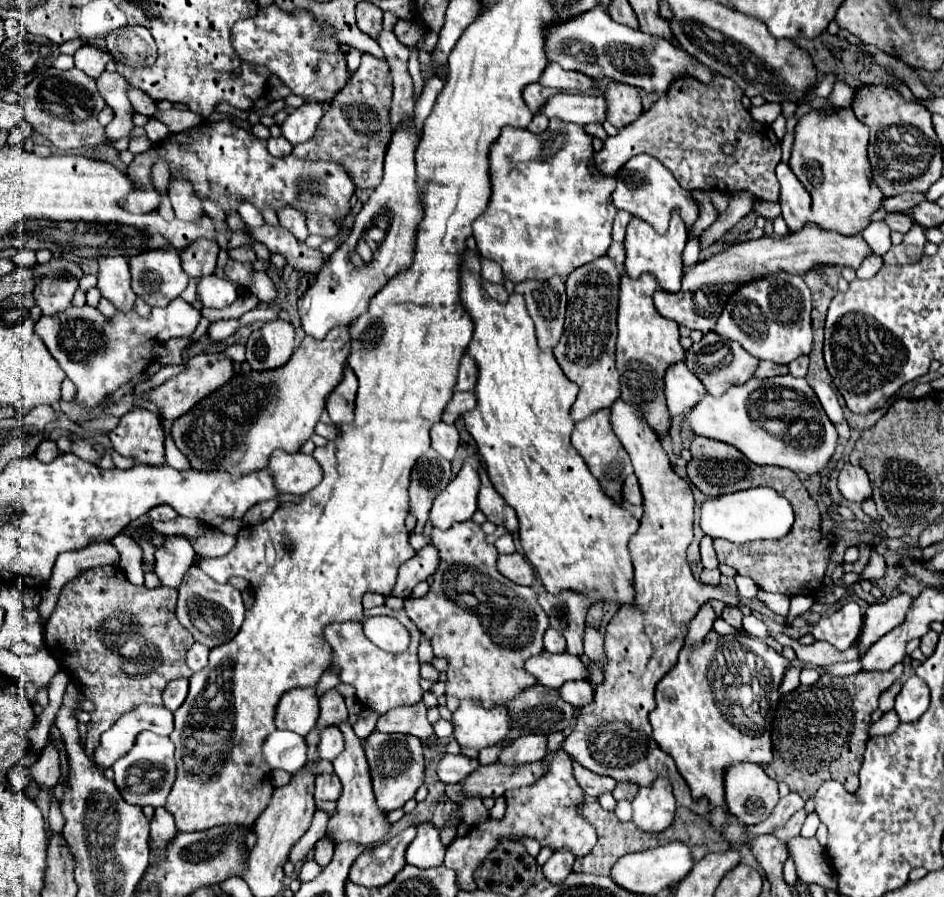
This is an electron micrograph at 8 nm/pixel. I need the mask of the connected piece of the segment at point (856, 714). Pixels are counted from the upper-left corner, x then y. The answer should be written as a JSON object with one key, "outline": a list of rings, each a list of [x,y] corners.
{"outline":[[[903,664],[887,672],[859,672],[853,676],[825,676],[805,690],[797,688],[783,694],[773,724],[773,762],[763,770],[775,782],[785,782],[791,792],[809,800],[827,780],[839,780],[847,792],[859,788],[859,768],[869,740],[871,714],[877,700],[899,676]]]}

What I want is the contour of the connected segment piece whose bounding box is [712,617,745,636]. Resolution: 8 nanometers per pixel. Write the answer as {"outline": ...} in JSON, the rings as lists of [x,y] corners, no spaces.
{"outline":[[[717,618],[713,624],[712,630],[716,631],[719,635],[741,635],[745,634],[741,628],[735,630],[732,626],[727,624],[722,618]]]}

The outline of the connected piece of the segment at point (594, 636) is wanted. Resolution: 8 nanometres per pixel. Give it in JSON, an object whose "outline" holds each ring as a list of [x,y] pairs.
{"outline":[[[587,628],[583,642],[585,642],[585,656],[589,660],[595,660],[597,664],[607,662],[607,656],[605,656],[605,650],[603,650],[603,636],[601,636],[601,632],[597,632],[593,628]]]}

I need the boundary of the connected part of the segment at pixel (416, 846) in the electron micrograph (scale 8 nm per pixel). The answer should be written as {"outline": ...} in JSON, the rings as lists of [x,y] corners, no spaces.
{"outline":[[[431,822],[417,824],[417,836],[407,848],[407,864],[417,868],[441,866],[445,848],[439,840],[439,830]]]}

